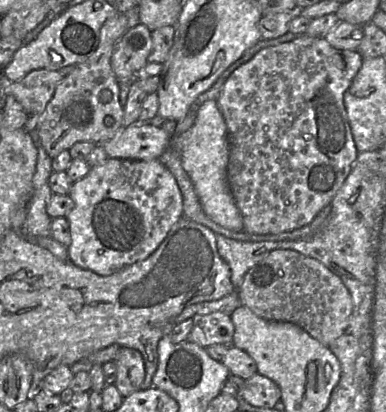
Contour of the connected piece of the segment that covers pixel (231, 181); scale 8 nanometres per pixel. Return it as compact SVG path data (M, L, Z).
M300 36L269 46L239 66L223 84L217 104L228 132L227 181L242 215L243 231L280 234L308 225L329 205L357 158L344 94L362 65L357 50L337 49L324 37Z

